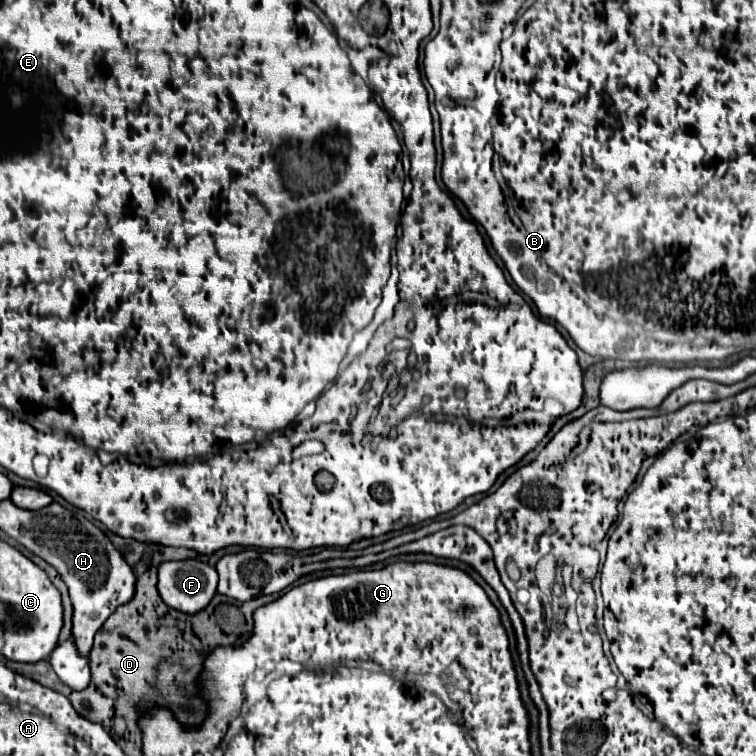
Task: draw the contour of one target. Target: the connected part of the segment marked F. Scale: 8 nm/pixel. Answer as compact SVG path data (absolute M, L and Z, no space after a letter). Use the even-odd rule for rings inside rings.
M165 561L159 565L157 591L161 599L183 613L197 613L203 609L217 589L215 567L197 561Z

